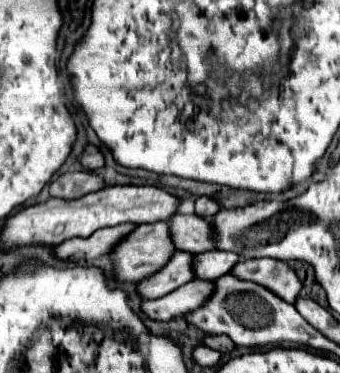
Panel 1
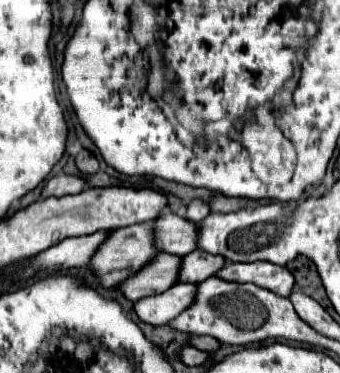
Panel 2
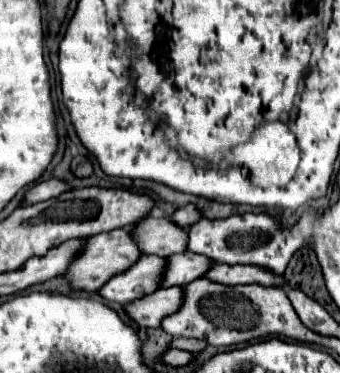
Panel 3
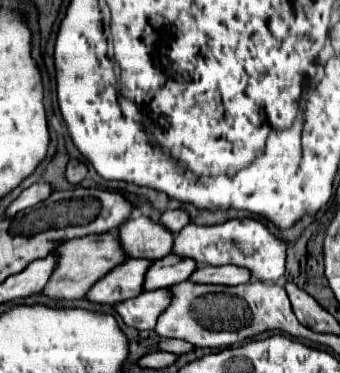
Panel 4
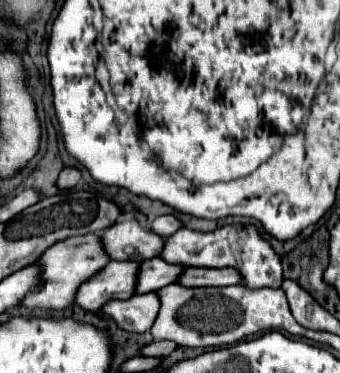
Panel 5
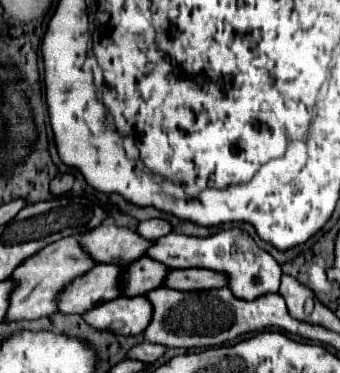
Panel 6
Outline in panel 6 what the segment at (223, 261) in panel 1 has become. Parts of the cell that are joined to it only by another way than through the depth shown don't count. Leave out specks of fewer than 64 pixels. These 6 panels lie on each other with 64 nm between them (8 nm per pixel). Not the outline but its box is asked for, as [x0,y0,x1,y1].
[122,256,170,296]

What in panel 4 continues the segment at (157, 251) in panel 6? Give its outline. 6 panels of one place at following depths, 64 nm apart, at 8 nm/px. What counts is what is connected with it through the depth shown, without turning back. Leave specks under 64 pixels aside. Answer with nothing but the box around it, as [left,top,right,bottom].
[174,218,288,284]

